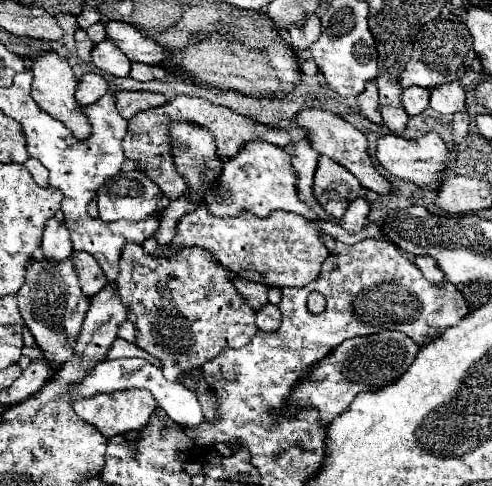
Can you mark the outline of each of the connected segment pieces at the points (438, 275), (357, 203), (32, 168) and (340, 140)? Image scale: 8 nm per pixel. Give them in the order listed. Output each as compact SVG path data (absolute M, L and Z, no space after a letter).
M415 257L413 263L421 269L423 277L425 277L429 283L433 283L433 285L443 285L443 283L445 283L443 273L437 269L437 263L435 263L431 257Z
M357 197L353 203L349 203L345 215L339 219L339 225L349 233L359 233L367 223L367 213L369 213L369 203L363 197Z
M29 158L25 163L25 169L31 173L33 179L35 179L35 183L39 185L39 187L47 187L49 185L49 171L45 169L45 165L34 158Z
M301 109L297 115L295 115L295 123L307 131L307 139L311 143L313 149L317 149L319 155L327 155L329 159L341 163L343 167L347 167L347 171L351 171L363 187L375 191L375 193L389 193L391 191L391 185L389 181L377 173L375 165L371 163L369 159L369 153L367 153L367 139L365 135L355 129L351 123L347 123L345 119L329 113L329 111L323 111L323 109Z

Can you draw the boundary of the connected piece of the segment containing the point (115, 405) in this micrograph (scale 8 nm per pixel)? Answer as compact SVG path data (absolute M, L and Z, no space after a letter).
M127 389L127 391L117 391L117 393L97 395L97 397L91 397L85 401L77 401L77 405L73 405L73 409L81 419L95 425L105 437L113 437L113 435L143 429L151 417L151 413L157 409L157 401L145 389Z

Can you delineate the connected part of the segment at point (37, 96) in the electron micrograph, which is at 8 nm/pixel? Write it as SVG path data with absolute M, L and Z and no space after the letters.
M45 51L37 57L33 57L31 61L33 61L33 65L31 65L31 73L33 73L31 95L33 95L35 103L41 105L41 109L45 109L55 119L63 121L75 133L77 139L87 139L91 135L91 125L89 125L87 117L81 113L81 105L75 101L77 77L75 77L71 65L67 63L67 59L59 57L55 51Z

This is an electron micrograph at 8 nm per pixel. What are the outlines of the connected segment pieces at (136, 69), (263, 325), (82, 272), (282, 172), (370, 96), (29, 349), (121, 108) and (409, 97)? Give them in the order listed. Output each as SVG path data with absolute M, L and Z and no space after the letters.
M133 63L131 65L131 77L135 81L151 81L153 79L153 71L149 65L145 63Z
M267 303L259 311L255 311L255 325L259 329L273 331L273 329L277 329L279 321L281 321L281 313L279 313L279 307L273 303Z
M73 251L73 263L75 263L75 273L79 277L79 285L83 295L95 295L107 285L107 277L97 265L97 261L83 251Z
M263 141L243 145L235 157L225 161L221 181L215 187L215 197L207 197L205 201L209 205L209 211L217 217L223 217L223 215L231 217L233 213L239 213L243 209L259 217L265 217L275 209L283 209L283 211L299 213L309 221L317 219L315 213L297 197L291 155L283 147L263 143Z
M369 81L365 85L365 91L357 97L357 109L375 125L381 125L381 113L379 113L379 103L377 103L377 85L375 81Z
M23 327L23 337L25 337L25 345L23 345L23 355L27 355L29 359L37 359L43 355L43 351L39 349L39 345L35 343L33 335L29 333L27 327Z
M121 91L115 93L115 107L121 113L123 119L131 119L135 113L151 107L165 105L167 99L161 93L149 93L149 91Z
M409 87L401 95L401 103L407 115L419 115L429 105L429 93L423 87Z

